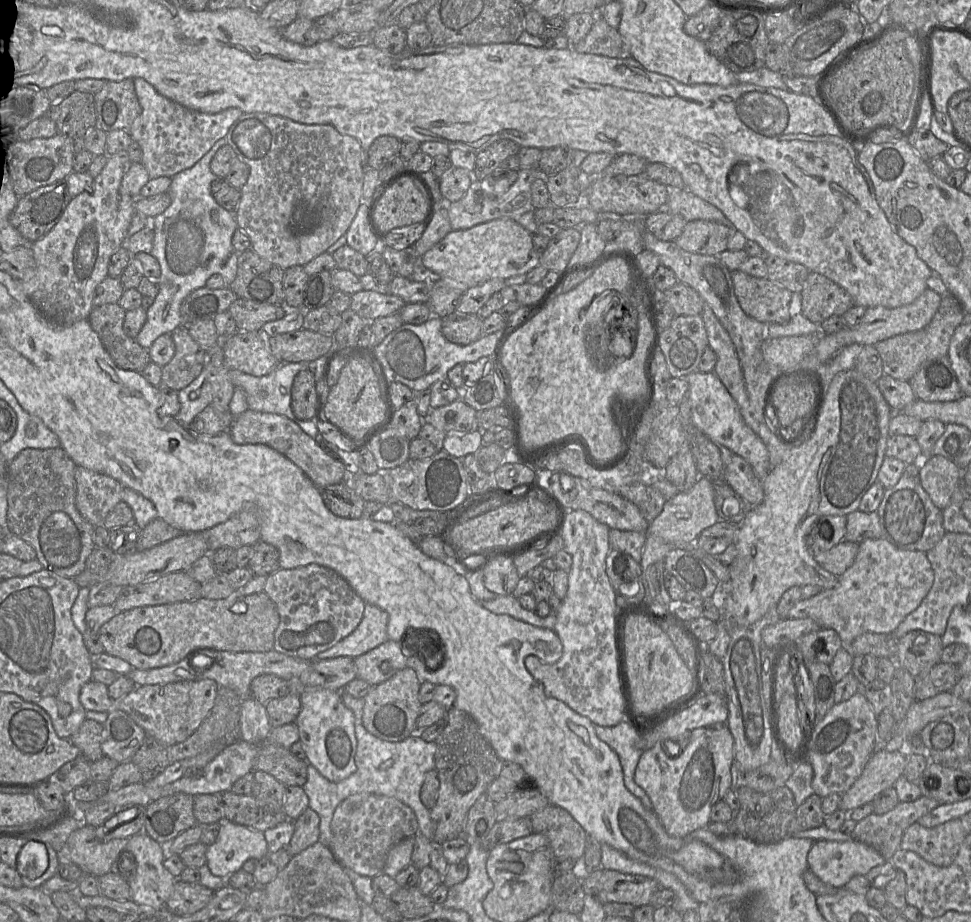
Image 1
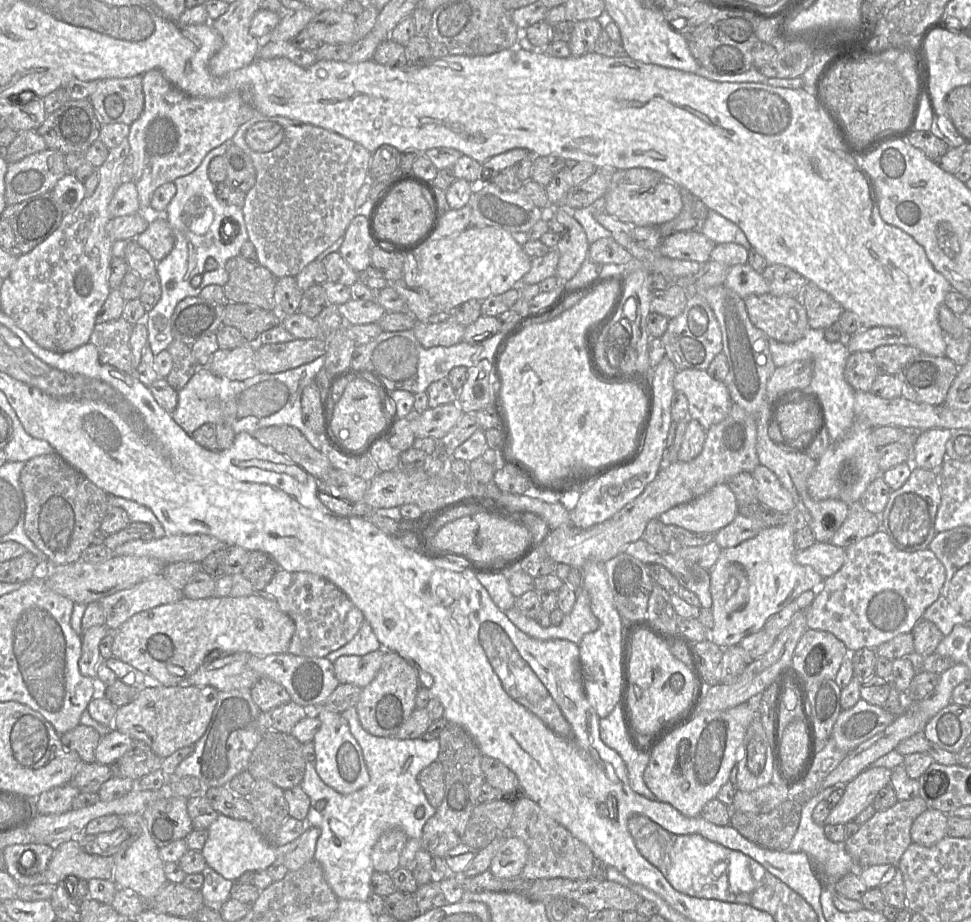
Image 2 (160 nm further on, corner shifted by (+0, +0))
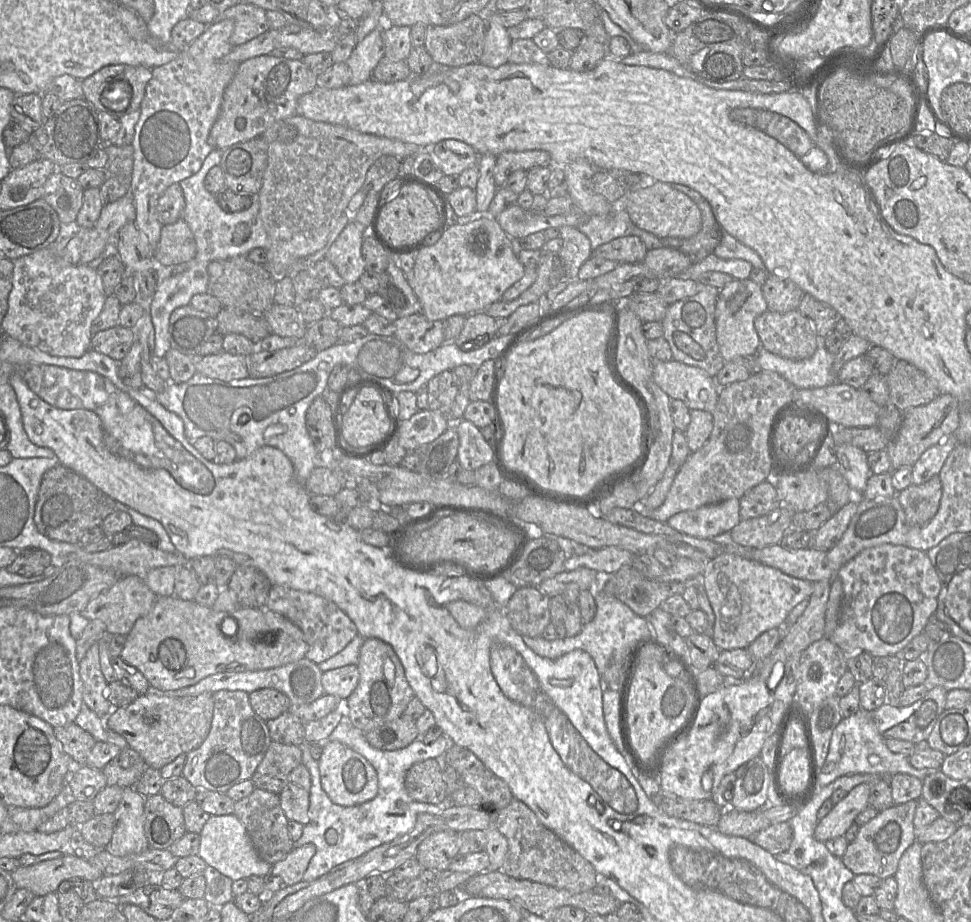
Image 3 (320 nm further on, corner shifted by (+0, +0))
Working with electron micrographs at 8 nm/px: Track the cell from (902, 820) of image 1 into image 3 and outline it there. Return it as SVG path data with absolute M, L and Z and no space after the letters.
M917 800L894 804L890 808L879 811L873 819L860 826L855 839L848 843L841 857L844 865L854 875L872 874L882 880L894 876L901 856L916 841L913 825L916 808Z

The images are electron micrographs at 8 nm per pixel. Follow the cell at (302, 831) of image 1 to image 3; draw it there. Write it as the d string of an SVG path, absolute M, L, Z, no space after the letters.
M313 844L294 847L283 860L272 866L270 874L280 877L284 886L300 883L315 851Z

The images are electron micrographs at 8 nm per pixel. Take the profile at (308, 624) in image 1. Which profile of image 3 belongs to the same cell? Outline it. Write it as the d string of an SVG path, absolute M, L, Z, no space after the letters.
M273 584L265 606L301 629L308 644L306 657L316 664L341 652L358 635L354 622L336 604L315 593Z

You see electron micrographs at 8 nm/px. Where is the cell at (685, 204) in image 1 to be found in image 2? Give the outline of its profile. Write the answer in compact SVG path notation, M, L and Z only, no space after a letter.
M708 209L707 219L701 232L716 245L736 243L747 251L752 248L744 232L736 224L713 210Z

